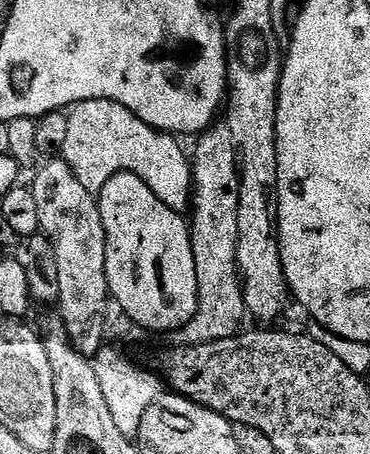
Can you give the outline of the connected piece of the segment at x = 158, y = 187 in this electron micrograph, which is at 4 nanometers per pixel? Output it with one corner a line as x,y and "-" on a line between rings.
85,100
79,104
73,105
68,112
68,138
64,141
64,150
62,156
71,170
75,172
76,178
80,180
85,190
97,194
102,191
103,186
112,178
121,172
131,172
143,180
174,212
185,213
192,204
192,164
188,159
188,152
177,144
169,132
157,132
152,126
140,122
132,110
120,106
111,100

